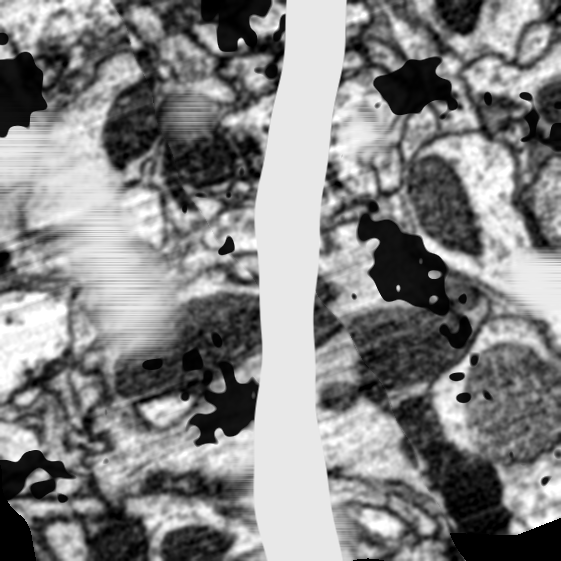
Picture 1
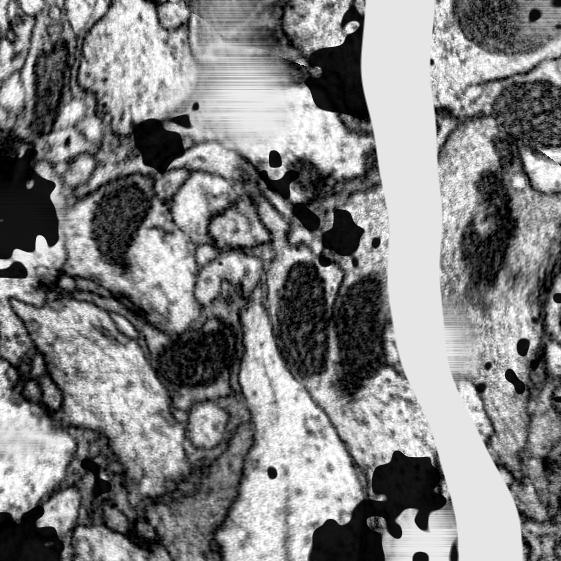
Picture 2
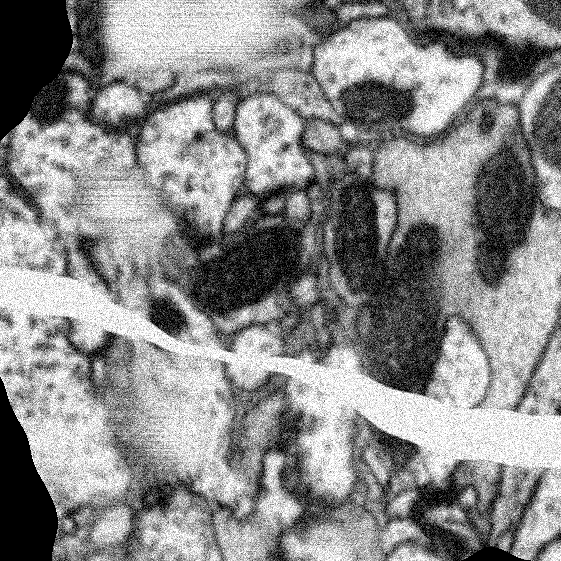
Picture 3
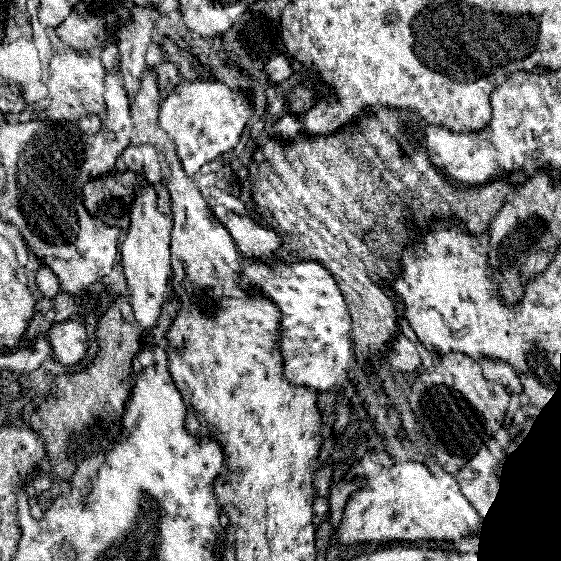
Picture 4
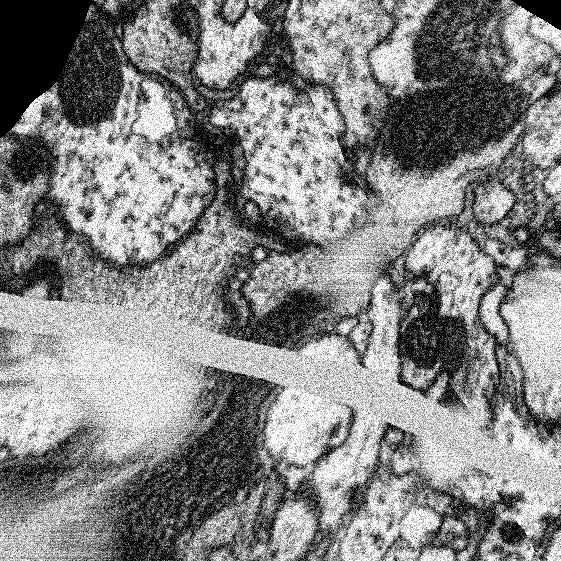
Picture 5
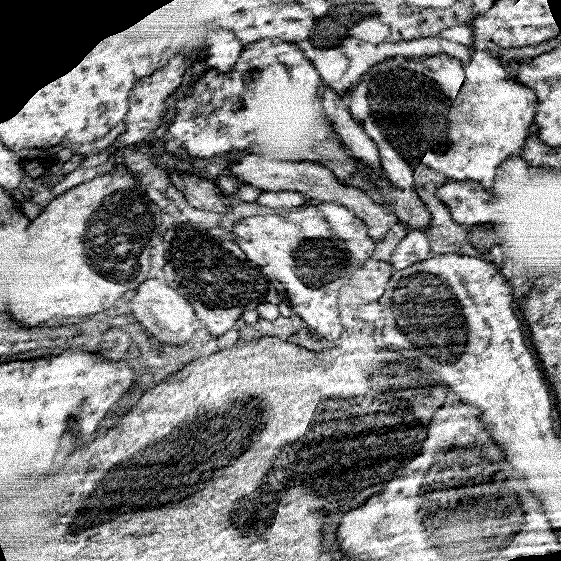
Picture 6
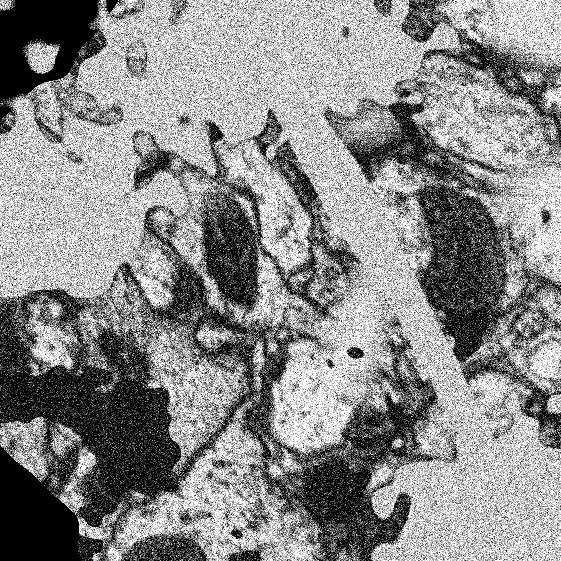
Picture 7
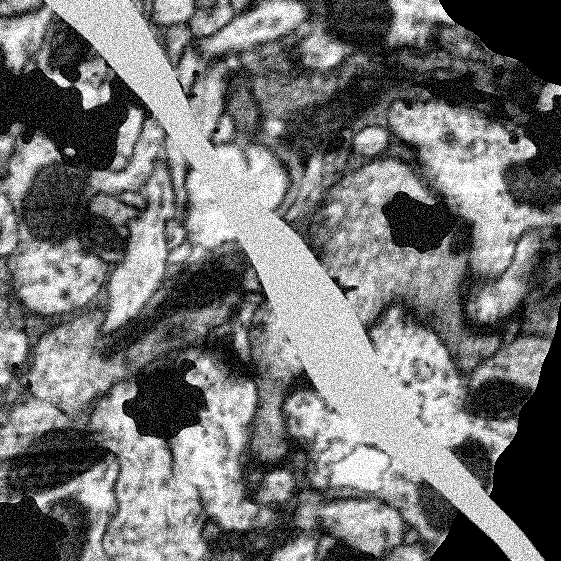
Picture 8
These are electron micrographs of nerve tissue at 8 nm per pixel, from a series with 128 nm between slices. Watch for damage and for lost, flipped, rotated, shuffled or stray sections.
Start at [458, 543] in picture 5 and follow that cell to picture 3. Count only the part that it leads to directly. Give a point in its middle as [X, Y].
[158, 79]

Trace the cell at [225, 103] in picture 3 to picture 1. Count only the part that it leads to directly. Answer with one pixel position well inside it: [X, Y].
[356, 59]

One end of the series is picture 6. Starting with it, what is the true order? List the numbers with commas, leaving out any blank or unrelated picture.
6, 1, 3, 2, 7, 4, 8, 5

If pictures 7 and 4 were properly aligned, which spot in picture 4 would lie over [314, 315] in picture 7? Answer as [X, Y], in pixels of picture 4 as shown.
[171, 172]

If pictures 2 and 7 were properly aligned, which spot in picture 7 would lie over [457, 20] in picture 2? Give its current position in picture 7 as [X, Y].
[201, 550]

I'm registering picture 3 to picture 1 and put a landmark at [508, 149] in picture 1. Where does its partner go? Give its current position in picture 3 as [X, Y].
[364, 15]

